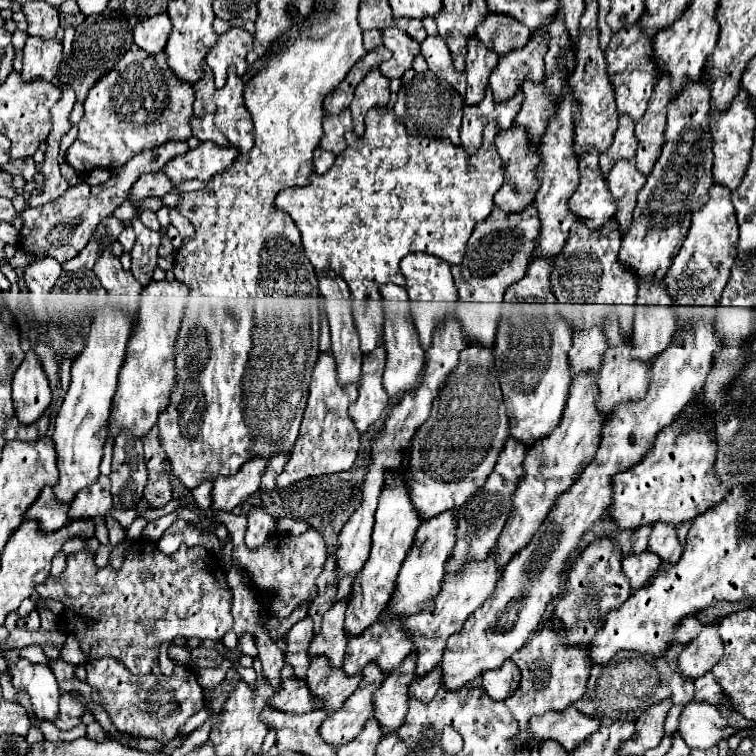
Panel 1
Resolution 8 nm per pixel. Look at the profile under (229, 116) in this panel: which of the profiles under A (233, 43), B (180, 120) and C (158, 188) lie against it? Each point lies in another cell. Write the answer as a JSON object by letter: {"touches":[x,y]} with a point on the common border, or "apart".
{"A":{"touches":[227,75]},"B":"apart","C":"apart"}

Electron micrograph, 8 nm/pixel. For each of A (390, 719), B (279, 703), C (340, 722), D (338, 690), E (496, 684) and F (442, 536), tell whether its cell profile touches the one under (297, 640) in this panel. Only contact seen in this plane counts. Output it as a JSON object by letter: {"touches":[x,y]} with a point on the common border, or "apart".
{"A":"apart","B":{"touches":[293,672]},"C":"apart","D":{"touches":[307,669]},"E":"apart","F":"apart"}

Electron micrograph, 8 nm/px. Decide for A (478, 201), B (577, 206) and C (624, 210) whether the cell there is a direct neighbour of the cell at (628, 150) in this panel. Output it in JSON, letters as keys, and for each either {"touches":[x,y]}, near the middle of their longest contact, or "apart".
{"A":"apart","B":{"touches":[599,167]},"C":{"touches":[617,161]}}

